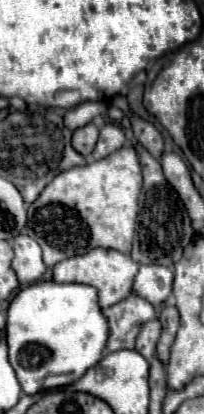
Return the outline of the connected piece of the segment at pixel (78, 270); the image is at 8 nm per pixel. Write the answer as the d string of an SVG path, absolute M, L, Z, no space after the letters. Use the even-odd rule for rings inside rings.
M95 248L93 252L87 252L83 256L73 256L69 260L59 262L53 268L53 280L55 282L77 282L77 284L87 284L97 288L97 298L99 298L99 308L109 308L115 302L123 300L125 296L131 294L133 290L133 278L139 270L139 264L131 260L131 256L117 252L117 250L105 250L105 248Z

